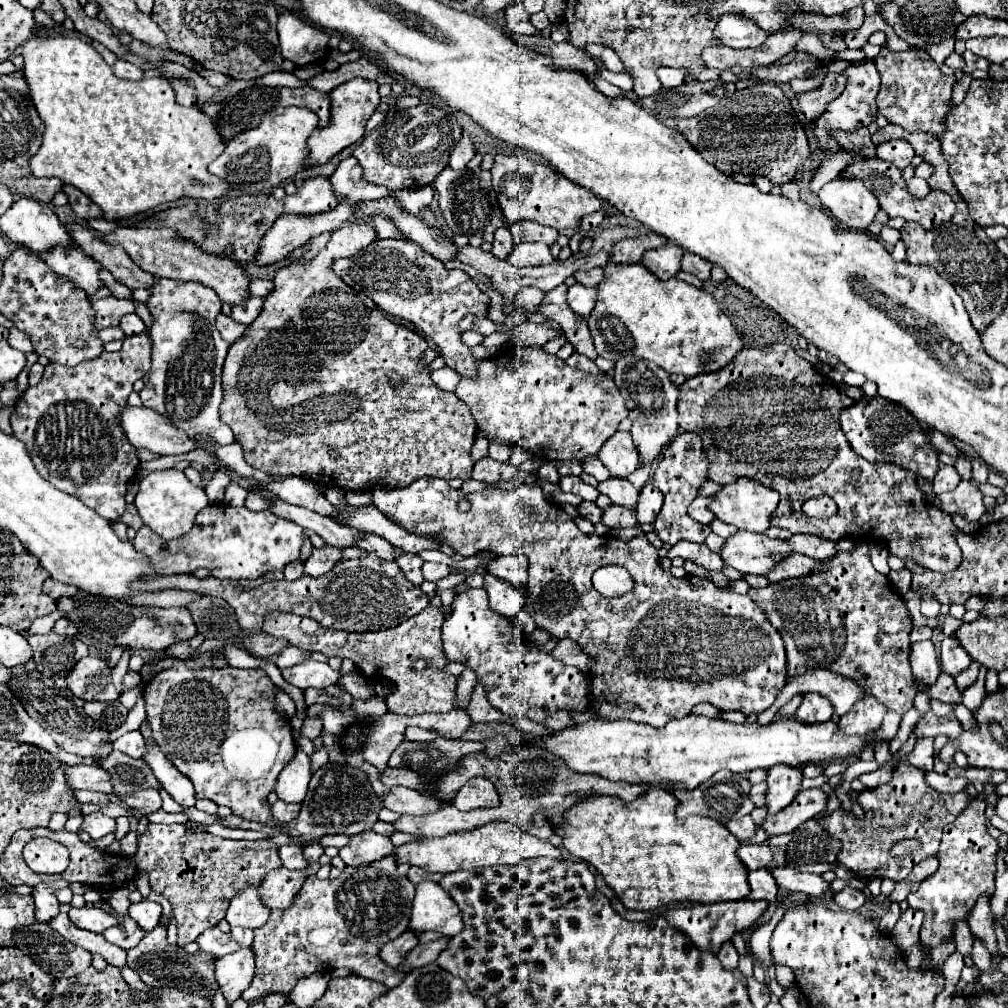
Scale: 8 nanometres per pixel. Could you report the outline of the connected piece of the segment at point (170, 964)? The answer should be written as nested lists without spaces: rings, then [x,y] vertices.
[[[158,925],[150,933],[146,933],[146,937],[134,949],[128,951],[128,967],[138,971],[140,979],[150,987],[180,987],[180,991],[196,991],[198,995],[202,993],[204,997],[212,999],[218,989],[218,983],[214,979],[214,957],[204,951],[188,957],[184,949],[176,951],[176,947],[166,945],[162,949],[162,941],[166,943],[166,931],[162,929],[162,925]]]

